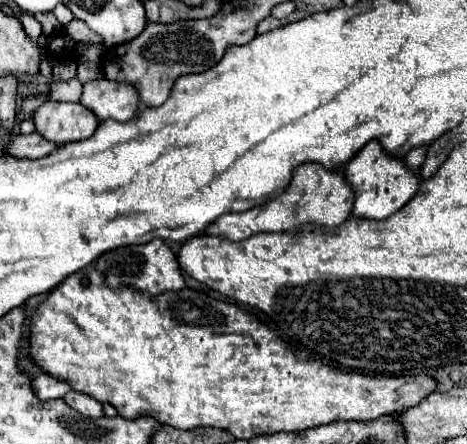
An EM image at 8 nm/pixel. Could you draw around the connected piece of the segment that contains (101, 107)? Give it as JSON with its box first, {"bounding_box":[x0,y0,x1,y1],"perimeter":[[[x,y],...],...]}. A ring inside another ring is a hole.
{"bounding_box":[80,77,140,121],"perimeter":[[[104,77],[84,83],[80,103],[96,113],[96,117],[114,121],[128,121],[140,109],[138,93],[132,89],[132,85],[108,81]],[[108,103],[112,103],[112,107],[108,107]]]}

